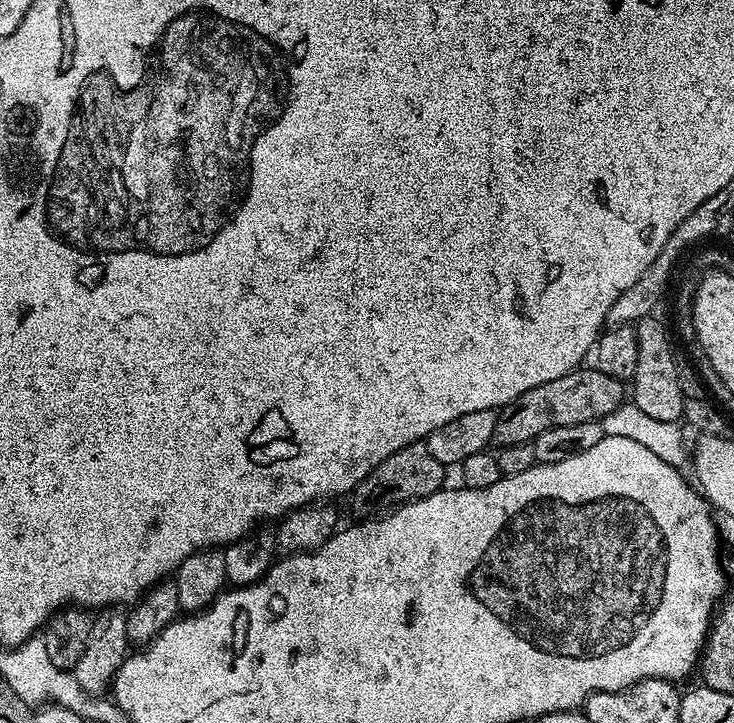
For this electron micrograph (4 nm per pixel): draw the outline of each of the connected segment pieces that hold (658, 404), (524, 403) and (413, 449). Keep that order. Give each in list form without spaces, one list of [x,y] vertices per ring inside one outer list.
[[[656,318],[635,321],[634,327],[638,338],[638,370],[634,370],[630,381],[631,403],[636,404],[638,410],[642,410],[650,418],[675,424],[684,415],[686,397],[682,386],[678,386],[677,357],[672,356],[673,337],[669,329],[664,329]]]
[[[594,366],[575,368],[554,382],[542,382],[534,390],[526,390],[514,402],[505,404],[499,413],[492,435],[497,445],[531,444],[542,430],[554,430],[554,426],[578,426],[578,422],[603,422],[619,404],[625,403],[626,388],[621,381],[602,374]]]
[[[417,442],[410,446],[402,446],[386,462],[378,462],[374,470],[351,493],[352,508],[360,518],[376,518],[387,513],[401,504],[408,504],[412,500],[420,500],[423,496],[429,496],[441,491],[445,487],[444,472],[446,466],[430,454],[427,443]]]

